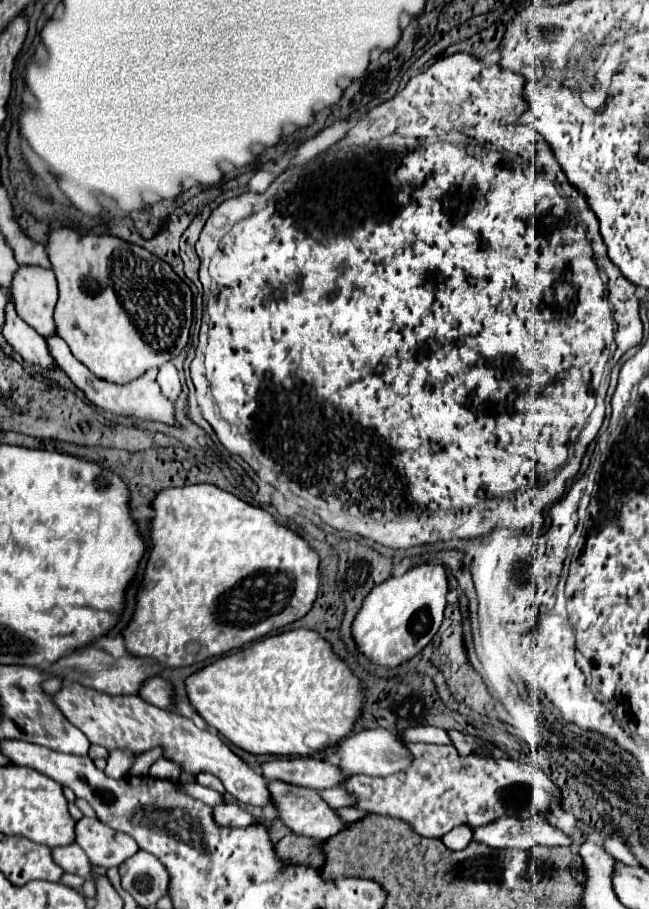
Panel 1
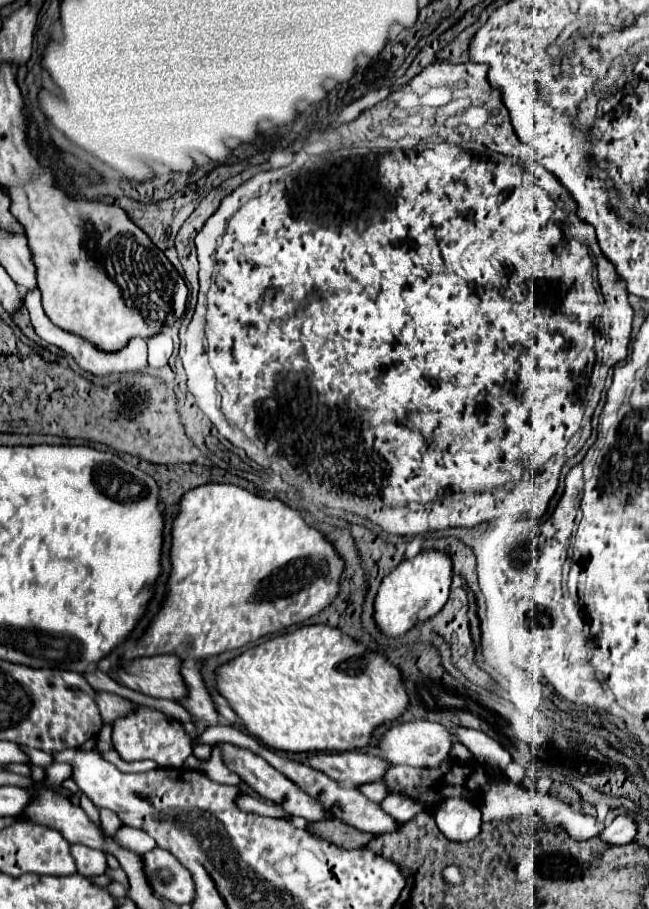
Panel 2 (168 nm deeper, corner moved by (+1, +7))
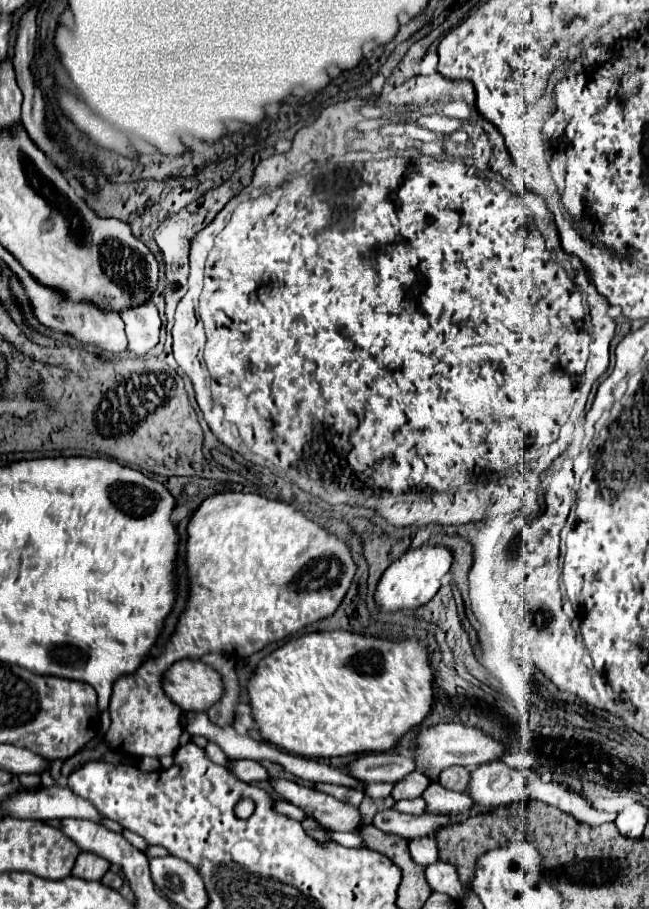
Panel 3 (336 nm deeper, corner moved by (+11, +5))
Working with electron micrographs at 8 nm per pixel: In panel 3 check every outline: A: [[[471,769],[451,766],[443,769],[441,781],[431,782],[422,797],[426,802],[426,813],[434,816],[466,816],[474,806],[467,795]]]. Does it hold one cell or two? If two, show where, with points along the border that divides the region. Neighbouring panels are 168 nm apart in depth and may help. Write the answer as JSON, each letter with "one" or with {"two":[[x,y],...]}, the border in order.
{"A":{"two":[[441,781],[440,783],[446,788],[466,793]]}}

